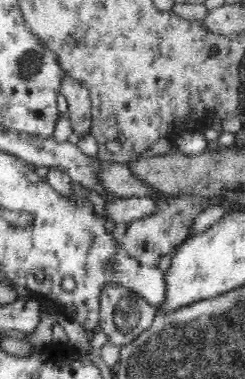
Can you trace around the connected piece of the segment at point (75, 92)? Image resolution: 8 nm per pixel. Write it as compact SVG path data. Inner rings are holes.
M65 74L61 79L60 94L65 96L69 106L68 117L73 134L77 134L79 137L90 134L92 102L87 87L83 82Z

